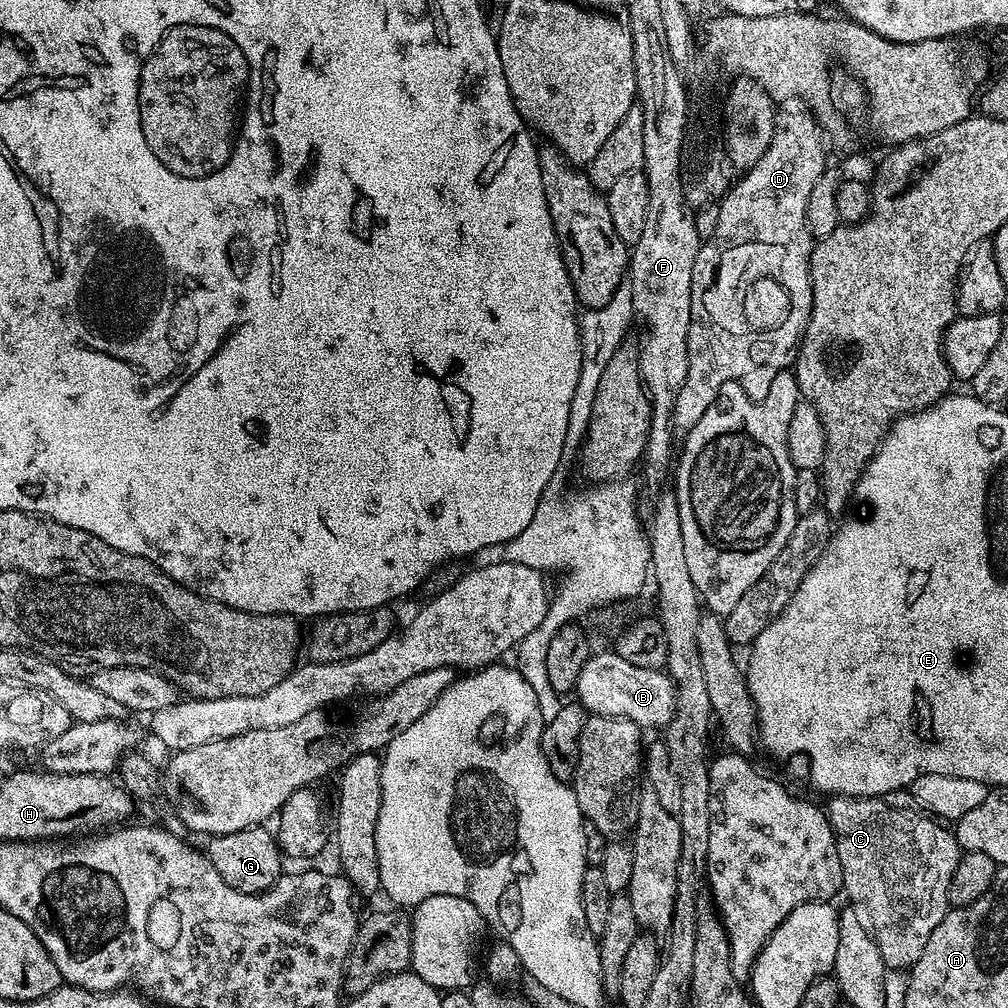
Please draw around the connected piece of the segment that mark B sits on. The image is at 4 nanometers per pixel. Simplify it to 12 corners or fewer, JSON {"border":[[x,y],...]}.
{"border":[[614,650],[589,655],[574,696],[591,715],[667,728],[676,685]]}

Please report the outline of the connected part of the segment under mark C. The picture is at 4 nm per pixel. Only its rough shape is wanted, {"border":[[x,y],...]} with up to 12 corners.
{"border":[[827,802],[843,891],[911,969],[962,855],[933,817]]}

